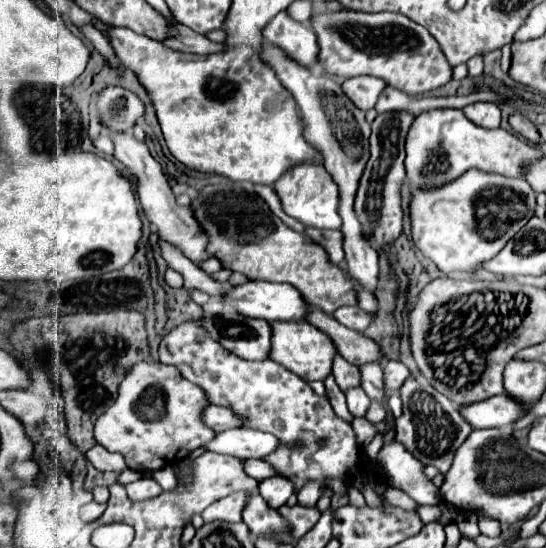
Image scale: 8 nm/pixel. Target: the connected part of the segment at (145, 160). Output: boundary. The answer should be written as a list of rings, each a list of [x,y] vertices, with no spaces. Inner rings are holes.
[[[113,134],[113,142],[115,142],[115,158],[135,176],[137,184],[135,184],[135,192],[137,198],[149,218],[149,222],[153,222],[159,228],[159,234],[175,244],[189,260],[203,260],[209,258],[205,252],[207,246],[207,236],[203,236],[203,232],[199,232],[199,224],[195,224],[193,216],[191,216],[191,208],[183,208],[175,204],[175,196],[167,184],[167,178],[159,166],[159,162],[155,162],[155,158],[149,154],[147,146],[143,142],[137,142],[133,138],[133,134]]]

